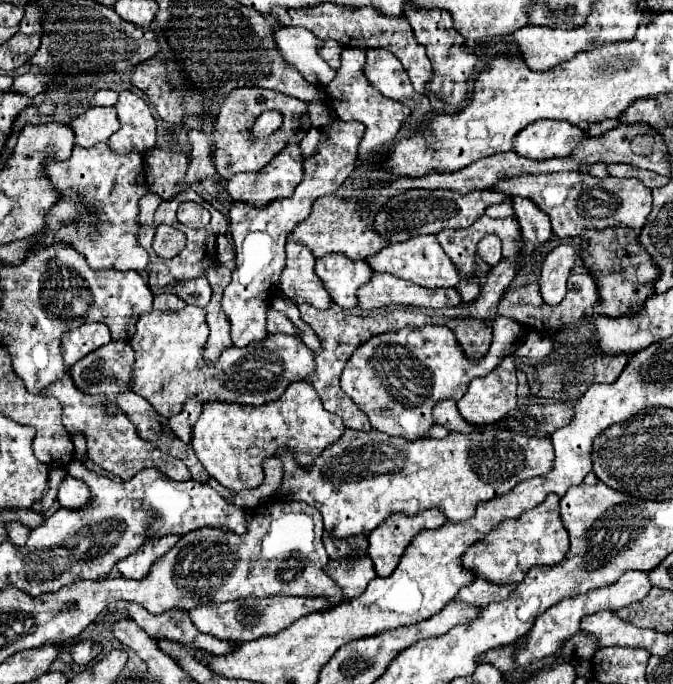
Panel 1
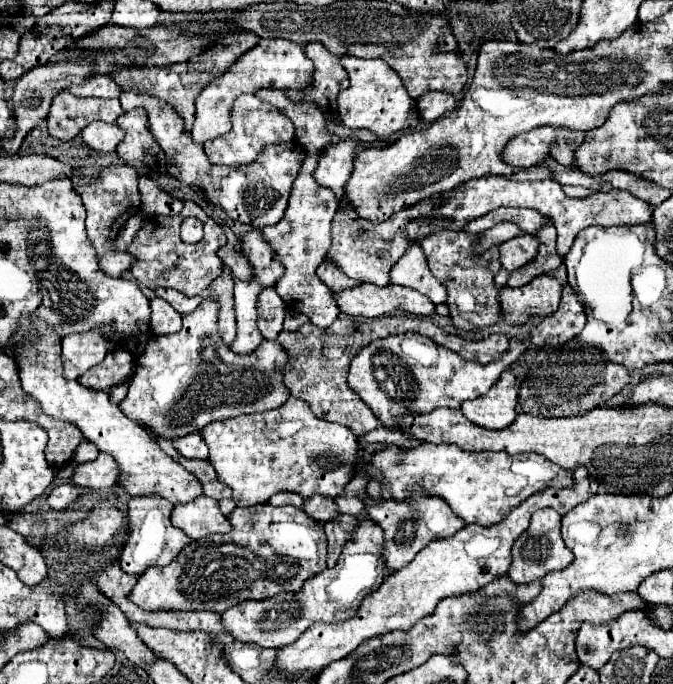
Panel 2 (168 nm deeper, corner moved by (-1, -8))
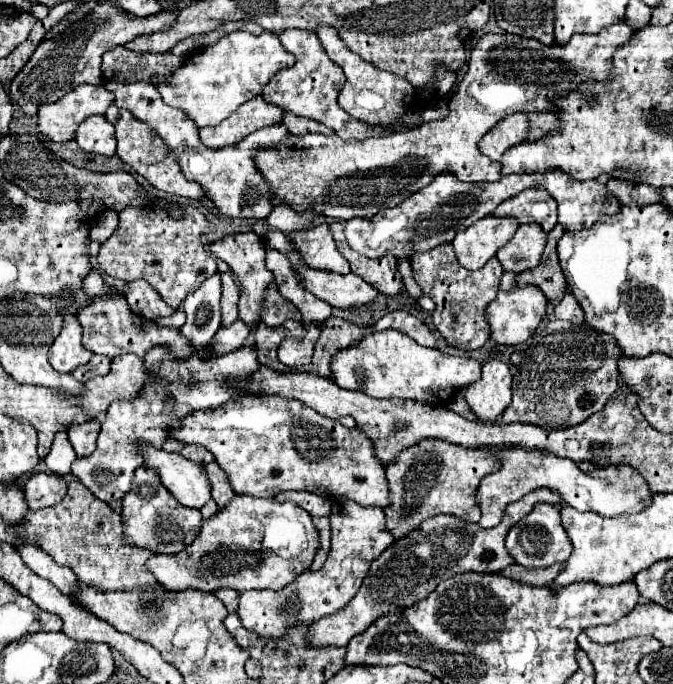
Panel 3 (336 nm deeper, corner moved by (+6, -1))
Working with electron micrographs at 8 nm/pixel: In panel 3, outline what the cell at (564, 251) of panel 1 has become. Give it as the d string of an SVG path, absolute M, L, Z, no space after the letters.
M526 285L526 287L514 287L510 291L500 291L496 299L488 305L488 323L490 323L490 337L500 343L500 345L518 345L524 343L542 317L546 315L546 295L536 287L536 285Z

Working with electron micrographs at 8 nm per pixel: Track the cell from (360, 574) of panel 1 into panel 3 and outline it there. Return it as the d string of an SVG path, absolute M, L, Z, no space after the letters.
M350 499L332 501L332 549L320 571L304 571L280 591L246 591L240 593L238 617L242 625L258 633L264 639L284 637L290 627L318 621L324 615L332 615L346 607L346 603L356 595L366 577L370 563L380 557L380 553L394 543L392 535L384 525L384 511L380 507L362 507Z

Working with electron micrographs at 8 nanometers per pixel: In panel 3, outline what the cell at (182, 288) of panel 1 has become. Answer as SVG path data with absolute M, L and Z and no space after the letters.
M144 279L130 281L128 287L124 289L124 297L136 315L146 317L150 321L156 317L168 317L174 313L174 309L166 305L162 297L158 297L158 291L152 285L148 285L148 281Z

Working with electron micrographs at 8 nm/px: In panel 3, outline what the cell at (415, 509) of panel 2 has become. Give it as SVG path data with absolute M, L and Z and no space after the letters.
M420 441L386 467L390 483L390 505L384 507L386 529L394 539L406 537L422 521L436 515L454 515L470 523L478 523L480 507L474 499L480 479L494 471L498 461L486 449L464 449L446 441Z

